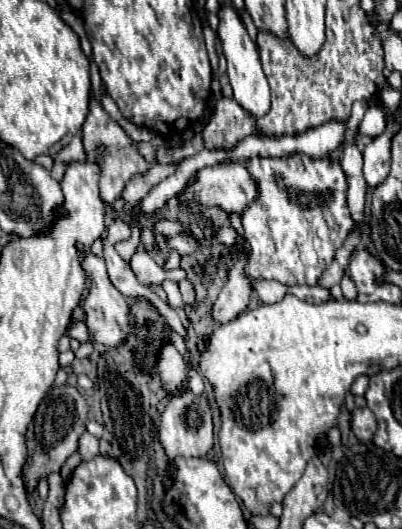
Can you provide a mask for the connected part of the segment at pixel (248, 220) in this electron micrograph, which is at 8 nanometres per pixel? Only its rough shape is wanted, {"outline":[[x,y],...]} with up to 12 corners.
{"outline":[[251,157],[247,275],[317,285],[357,227],[339,161]]}

